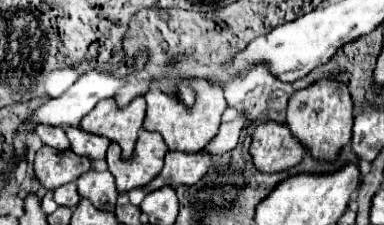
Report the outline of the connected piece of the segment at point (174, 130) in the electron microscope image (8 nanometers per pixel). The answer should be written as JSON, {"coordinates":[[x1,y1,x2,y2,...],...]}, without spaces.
{"coordinates":[[170,70,168,76,150,80,150,92,144,96,146,98,146,104,148,104,146,118,144,118,144,130,162,134,162,138,164,138,164,142,166,142,166,146,170,150,178,150,178,152,200,152,218,134,220,118,222,118,222,112,226,110,228,104,226,104,226,98,224,98,222,88,212,86,204,78,196,78,192,82,194,84,194,90,196,90,196,104,192,106,192,110,186,110,180,102,176,102,176,98,168,96,168,94,162,94,158,90,160,84,170,86,176,78,178,78,176,70]]}

